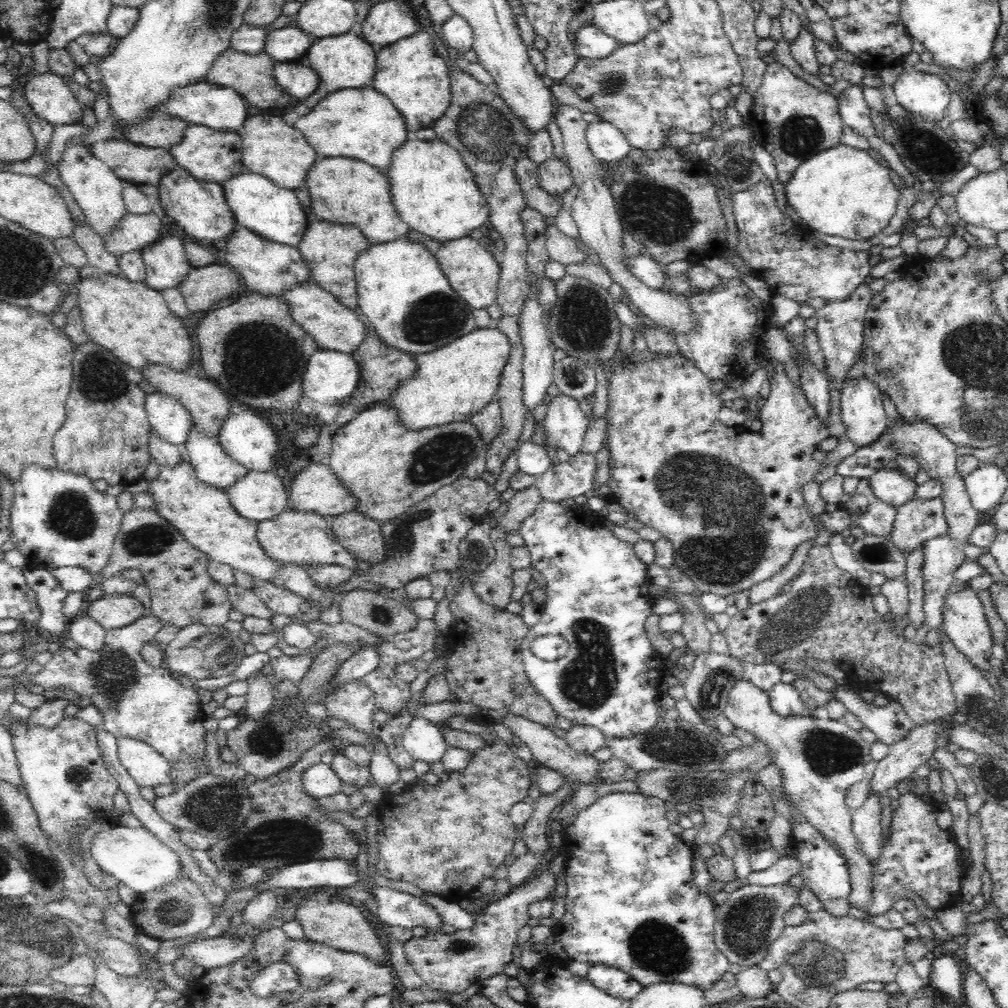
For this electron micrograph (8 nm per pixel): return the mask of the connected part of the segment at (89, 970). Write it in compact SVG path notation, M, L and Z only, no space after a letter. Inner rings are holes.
M80 954L60 968L50 972L50 978L56 983L64 984L68 989L72 986L90 986L95 982L96 968L90 955Z

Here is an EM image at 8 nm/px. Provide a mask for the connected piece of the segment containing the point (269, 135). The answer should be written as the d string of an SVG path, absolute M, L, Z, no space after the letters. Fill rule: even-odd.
M248 116L238 129L241 136L242 162L245 170L264 175L278 186L294 190L306 184L308 170L317 161L317 152L296 130L290 118Z

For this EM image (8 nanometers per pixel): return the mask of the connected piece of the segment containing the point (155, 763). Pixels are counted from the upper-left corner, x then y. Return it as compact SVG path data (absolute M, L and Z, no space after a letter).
M120 738L117 754L121 766L139 787L171 784L168 775L169 762L156 753L148 744L132 738Z

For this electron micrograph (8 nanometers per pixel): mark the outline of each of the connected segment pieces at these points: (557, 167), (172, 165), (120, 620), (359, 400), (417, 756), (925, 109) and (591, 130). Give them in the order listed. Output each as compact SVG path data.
M550 157L538 165L536 173L538 173L542 188L554 197L561 197L574 185L572 173L568 170L568 163L563 158Z
M110 139L108 141L97 141L88 148L88 152L100 159L123 182L148 183L158 186L164 174L179 168L176 160L173 160L169 149L150 148L144 145L137 145L128 140Z
M103 594L97 600L86 604L83 611L106 631L131 625L143 617L144 613L148 613L133 594Z
M372 328L367 329L365 340L352 356L360 367L360 382L357 383L356 390L350 396L350 402L360 408L358 412L366 409L372 402L378 403L378 400L385 400L388 403L394 395L396 386L405 379L412 378L413 371L416 370L416 356L385 346L384 342L381 342L380 338L373 333Z
M413 718L404 732L403 744L415 761L429 764L441 762L449 748L440 724L429 722L426 718Z
M911 69L898 75L893 88L899 108L934 123L942 120L952 94L946 82L938 75Z
M592 121L585 135L595 158L606 166L624 160L633 147L624 133L609 122Z

